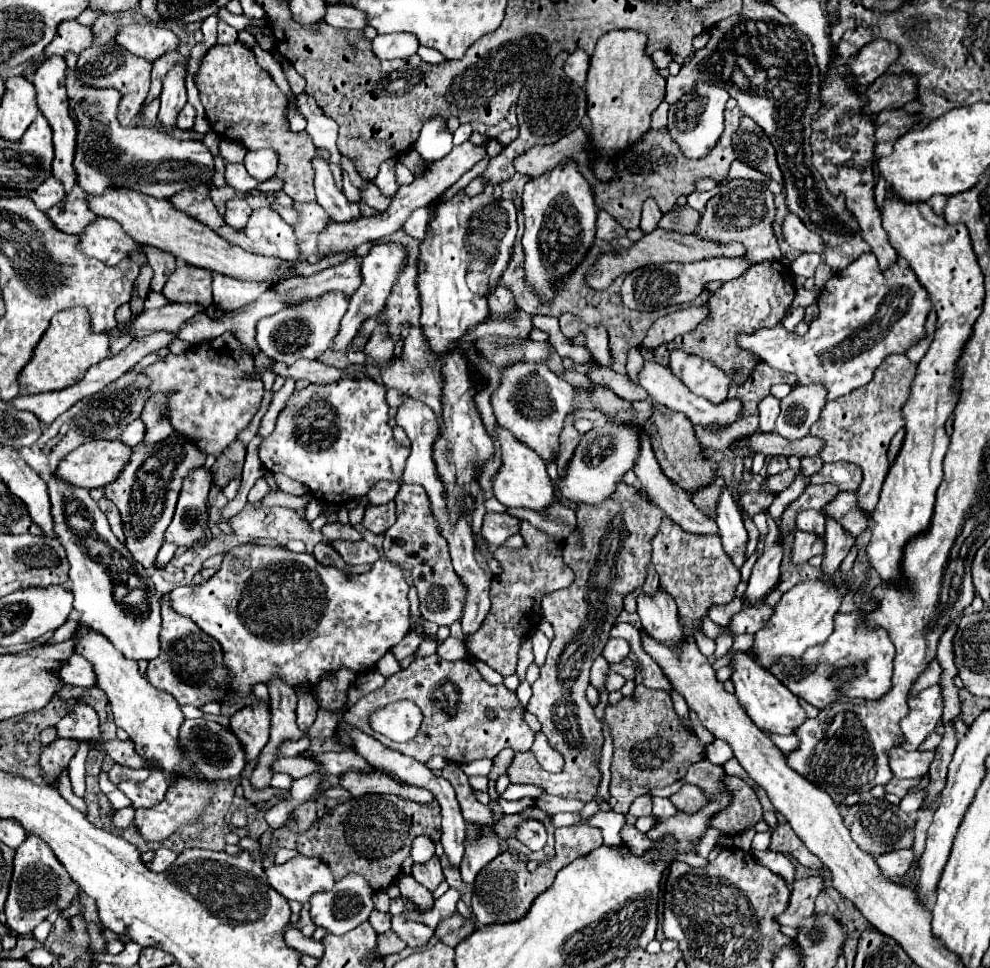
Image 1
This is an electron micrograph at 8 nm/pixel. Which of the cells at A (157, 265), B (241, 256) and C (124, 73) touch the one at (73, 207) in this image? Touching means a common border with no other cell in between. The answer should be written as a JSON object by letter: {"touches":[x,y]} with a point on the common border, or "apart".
{"A":"apart","B":{"touches":[91,208]},"C":"apart"}

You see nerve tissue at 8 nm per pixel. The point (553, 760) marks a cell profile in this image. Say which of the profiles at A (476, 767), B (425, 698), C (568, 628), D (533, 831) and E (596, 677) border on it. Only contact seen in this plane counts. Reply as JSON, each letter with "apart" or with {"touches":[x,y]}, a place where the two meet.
{"A":"apart","B":{"touches":[533,741]},"C":{"touches":[543,767]},"D":"apart","E":"apart"}

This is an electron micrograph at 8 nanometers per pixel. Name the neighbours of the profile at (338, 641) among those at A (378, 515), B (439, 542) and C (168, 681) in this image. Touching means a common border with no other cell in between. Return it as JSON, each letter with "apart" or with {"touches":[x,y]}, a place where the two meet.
{"A":"apart","B":{"touches":[394,564]},"C":{"touches":[209,636]}}

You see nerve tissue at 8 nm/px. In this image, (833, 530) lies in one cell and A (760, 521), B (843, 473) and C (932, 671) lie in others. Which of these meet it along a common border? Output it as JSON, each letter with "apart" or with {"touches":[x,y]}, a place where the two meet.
{"A":"apart","B":"apart","C":"apart"}

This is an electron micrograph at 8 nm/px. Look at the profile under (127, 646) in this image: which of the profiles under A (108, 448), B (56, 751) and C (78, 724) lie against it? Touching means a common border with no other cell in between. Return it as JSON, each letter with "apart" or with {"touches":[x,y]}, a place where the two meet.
{"A":{"touches":[71,483]},"B":"apart","C":"apart"}

